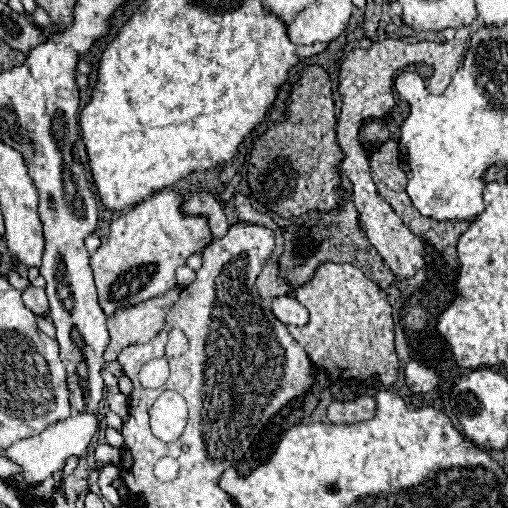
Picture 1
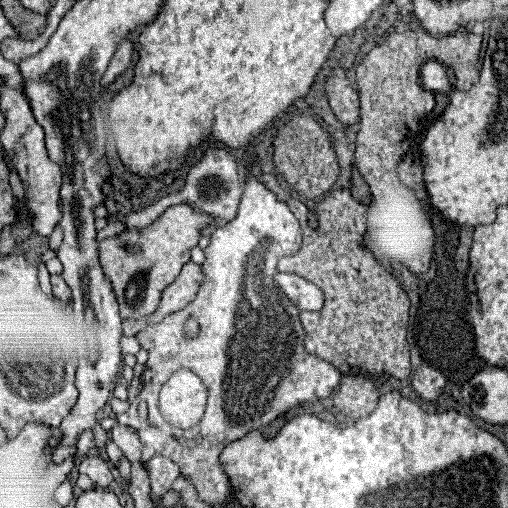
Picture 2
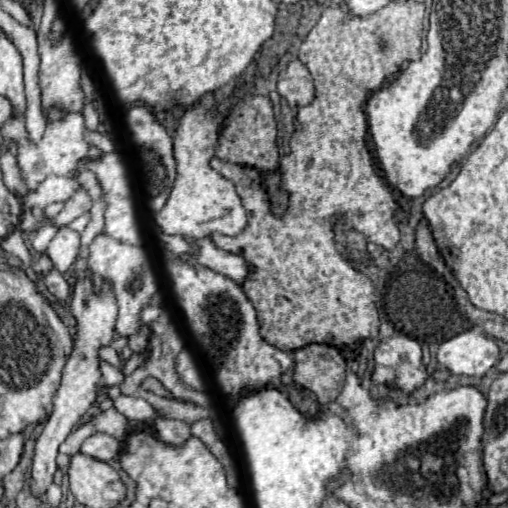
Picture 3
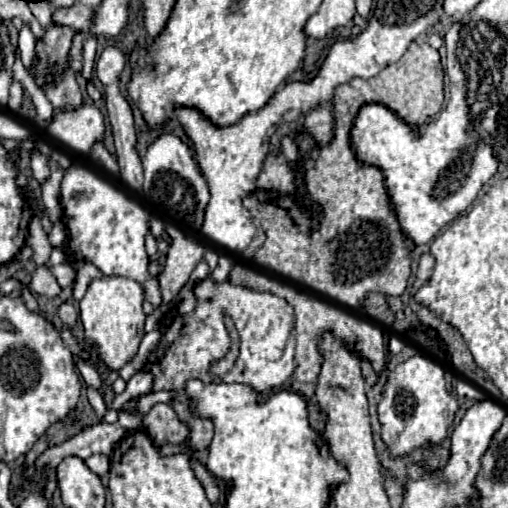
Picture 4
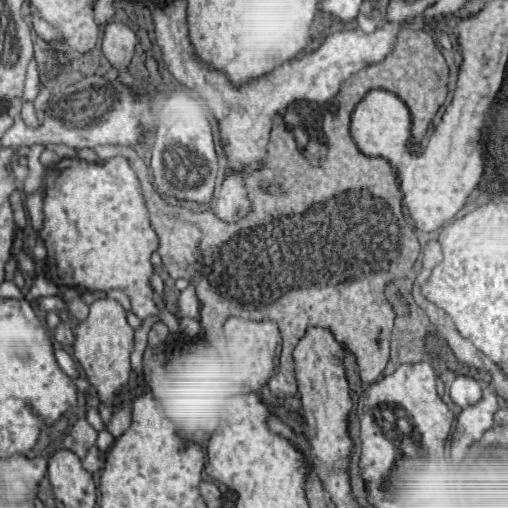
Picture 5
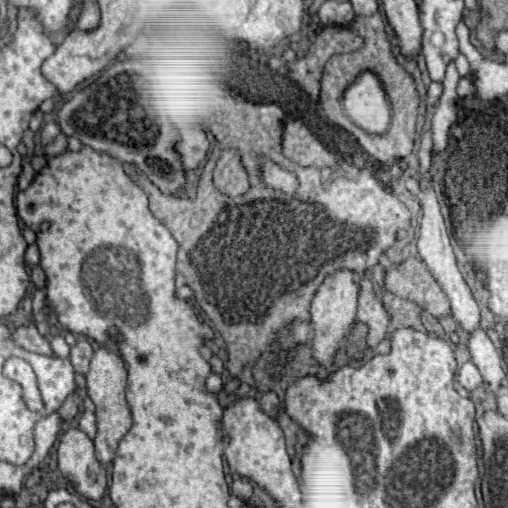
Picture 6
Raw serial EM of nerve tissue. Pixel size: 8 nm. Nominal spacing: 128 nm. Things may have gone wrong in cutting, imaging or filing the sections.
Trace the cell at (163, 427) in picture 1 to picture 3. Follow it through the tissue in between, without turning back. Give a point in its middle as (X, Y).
(259, 464)

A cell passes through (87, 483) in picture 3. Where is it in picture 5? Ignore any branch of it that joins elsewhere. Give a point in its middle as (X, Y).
(72, 485)

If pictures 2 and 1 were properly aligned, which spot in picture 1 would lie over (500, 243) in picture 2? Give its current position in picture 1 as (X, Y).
(481, 247)

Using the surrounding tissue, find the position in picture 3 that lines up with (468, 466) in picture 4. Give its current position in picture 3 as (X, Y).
(449, 438)

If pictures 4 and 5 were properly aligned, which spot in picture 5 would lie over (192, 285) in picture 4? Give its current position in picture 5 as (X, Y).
(183, 298)

